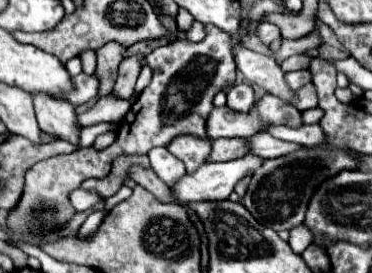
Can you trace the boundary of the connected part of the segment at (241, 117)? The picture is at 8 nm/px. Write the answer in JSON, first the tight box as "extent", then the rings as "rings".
{"extent":[208,94,304,140],"rings":[[[264,94],[248,112],[236,112],[228,106],[214,108],[208,116],[208,136],[212,136],[212,140],[236,136],[250,138],[264,128],[278,124],[300,128],[304,124],[302,112],[290,104],[284,104],[282,100],[276,100],[272,94]]]}

